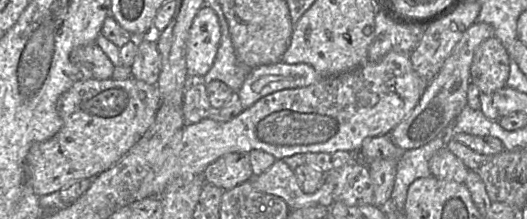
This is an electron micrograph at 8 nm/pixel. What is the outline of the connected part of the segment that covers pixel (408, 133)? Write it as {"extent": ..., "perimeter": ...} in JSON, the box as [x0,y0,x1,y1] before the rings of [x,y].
{"extent":[390,22,494,151],"perimeter":[[[475,22],[465,31],[439,73],[428,83],[419,103],[390,132],[391,139],[398,147],[404,151],[422,147],[441,136],[451,126],[468,104],[467,92],[474,53],[478,46],[489,37],[494,37],[494,29],[488,23]]]}

